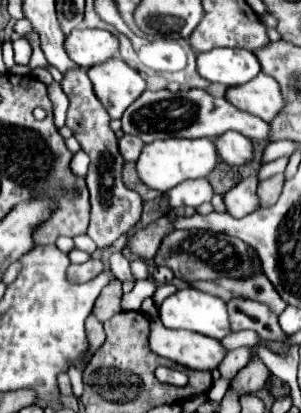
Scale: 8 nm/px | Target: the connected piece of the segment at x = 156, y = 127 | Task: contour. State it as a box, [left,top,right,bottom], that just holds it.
[122,88,270,144]

